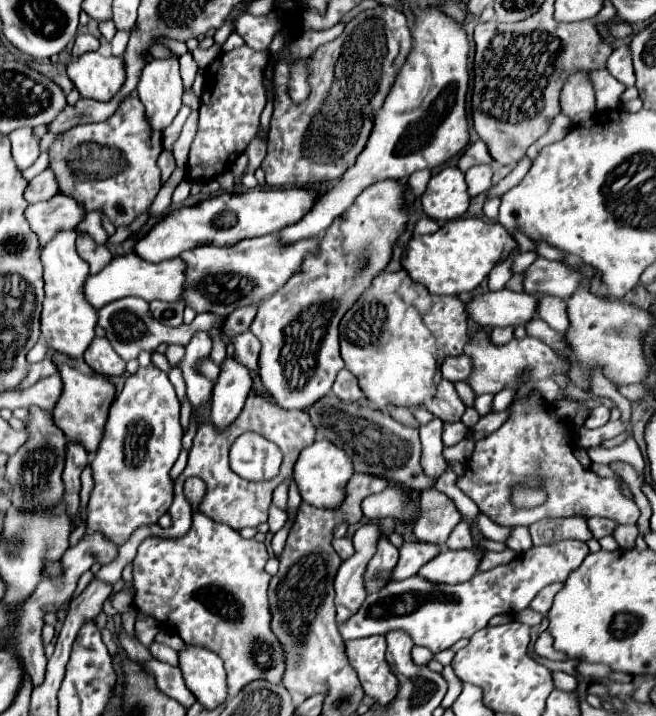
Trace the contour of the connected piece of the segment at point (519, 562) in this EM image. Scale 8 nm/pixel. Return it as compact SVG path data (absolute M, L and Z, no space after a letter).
M565 539L543 547L531 547L517 555L511 563L493 567L489 571L475 573L469 581L457 585L431 583L421 575L413 575L403 581L387 583L383 589L367 595L363 605L347 621L339 625L339 633L345 641L387 635L391 629L403 629L411 633L413 643L439 653L449 649L463 637L471 637L483 629L493 615L519 613L529 607L533 597L549 583L565 581L571 569L577 569L587 557L589 547L579 539Z

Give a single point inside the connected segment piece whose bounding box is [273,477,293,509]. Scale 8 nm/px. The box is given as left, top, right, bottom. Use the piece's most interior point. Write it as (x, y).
(280, 494)

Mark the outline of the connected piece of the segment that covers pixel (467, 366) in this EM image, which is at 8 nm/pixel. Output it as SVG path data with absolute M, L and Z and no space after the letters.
M457 355L457 357L445 357L441 361L441 375L449 381L465 381L471 373L471 359L467 355Z

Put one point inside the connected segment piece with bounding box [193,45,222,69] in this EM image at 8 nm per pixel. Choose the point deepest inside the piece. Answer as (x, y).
(203, 57)

